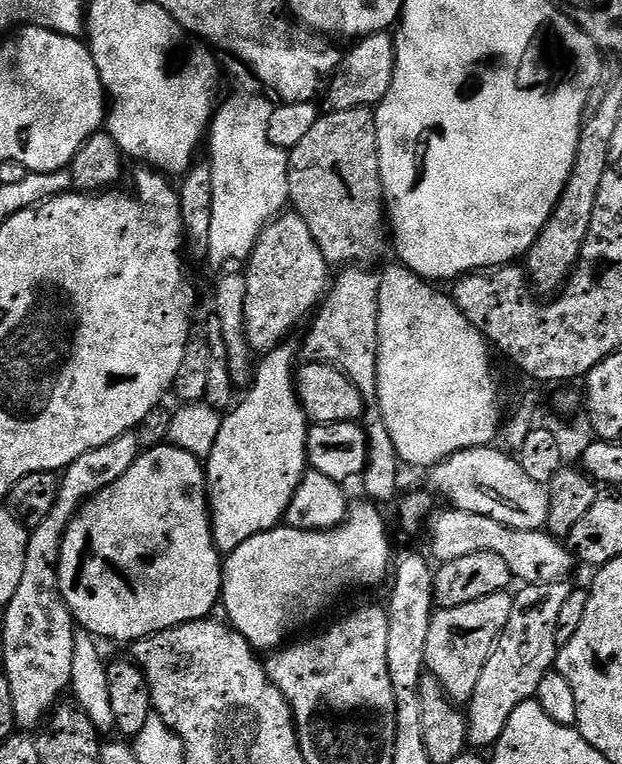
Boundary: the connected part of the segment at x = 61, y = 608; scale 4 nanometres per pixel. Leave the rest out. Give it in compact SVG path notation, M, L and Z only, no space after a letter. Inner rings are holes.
M135 431L122 434L118 438L114 438L114 442L106 442L106 446L98 446L94 450L90 450L86 454L82 454L78 457L73 464L69 464L67 468L63 469L60 476L60 490L58 492L58 502L54 504L54 510L50 510L50 514L46 514L46 518L41 524L35 525L31 529L29 544L26 546L26 566L23 571L22 582L19 583L18 592L14 598L10 599L10 602L3 609L4 613L4 668L2 668L3 675L8 677L10 682L10 698L14 702L14 714L12 715L15 727L20 730L30 730L26 728L39 729L41 725L47 721L50 713L61 703L62 697L60 695L67 693L71 689L71 671L74 663L74 646L75 636L78 628L72 619L72 612L68 609L68 604L64 600L64 595L60 593L60 551L62 550L62 542L64 541L64 535L68 529L68 523L76 517L76 513L80 510L80 505L86 503L90 497L94 494L98 494L106 486L110 486L114 482L118 482L118 478L122 478L122 474L126 474L126 470L130 470L130 466L134 466L134 462L141 454L140 439L135 434Z

